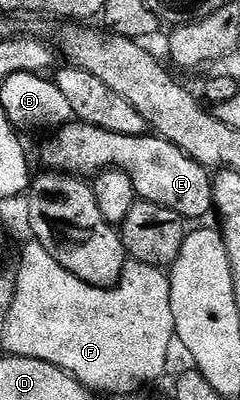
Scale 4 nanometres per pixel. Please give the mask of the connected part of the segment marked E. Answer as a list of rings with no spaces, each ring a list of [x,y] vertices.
[[[72,120],[50,133],[41,150],[46,171],[78,176],[96,176],[102,170],[126,170],[135,184],[138,199],[154,202],[179,212],[186,220],[201,218],[214,209],[213,178],[210,171],[187,156],[166,138],[152,133],[122,134],[95,128],[86,122]]]

